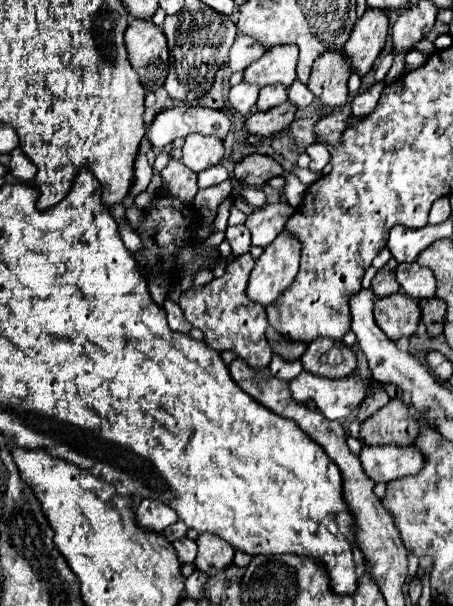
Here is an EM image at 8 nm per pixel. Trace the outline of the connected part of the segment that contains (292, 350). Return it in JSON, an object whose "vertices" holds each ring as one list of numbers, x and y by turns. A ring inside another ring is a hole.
{"vertices":[[267,328,265,336,267,336,267,342,269,342,273,354,281,356,281,358,287,360,287,362,291,362,291,360,299,360,301,354,303,354,305,348,307,348,305,344,295,344,295,342,291,342,289,338,283,338,283,336,277,334,273,328]]}

